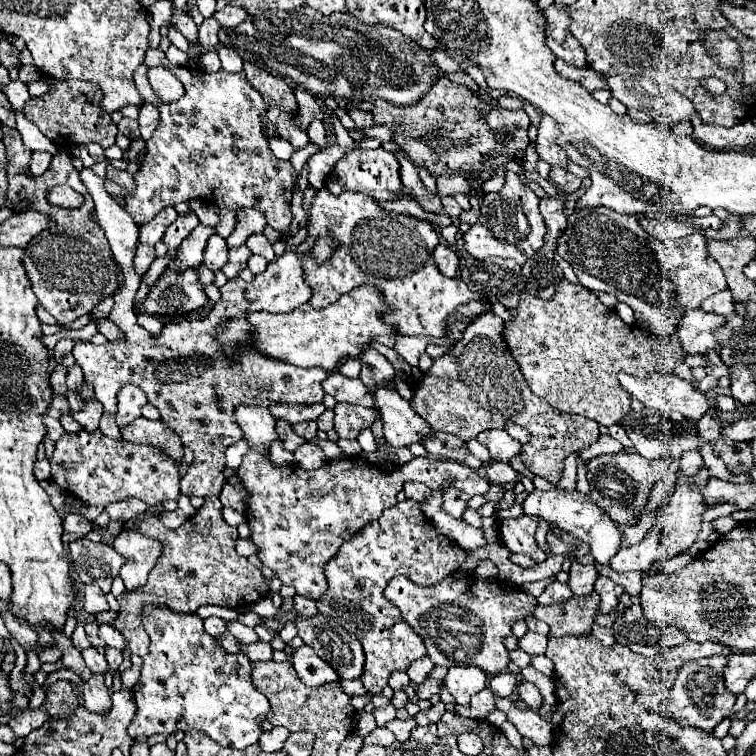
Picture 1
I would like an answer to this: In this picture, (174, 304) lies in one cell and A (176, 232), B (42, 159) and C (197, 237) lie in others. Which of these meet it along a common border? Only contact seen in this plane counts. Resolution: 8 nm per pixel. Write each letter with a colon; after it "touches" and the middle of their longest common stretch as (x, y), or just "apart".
A: apart
B: apart
C: touches (180, 270)

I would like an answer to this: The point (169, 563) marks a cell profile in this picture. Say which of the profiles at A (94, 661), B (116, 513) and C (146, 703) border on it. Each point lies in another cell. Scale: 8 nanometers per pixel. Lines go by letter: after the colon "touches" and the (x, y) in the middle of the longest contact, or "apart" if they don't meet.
A: apart
B: touches (137, 517)
C: touches (143, 622)

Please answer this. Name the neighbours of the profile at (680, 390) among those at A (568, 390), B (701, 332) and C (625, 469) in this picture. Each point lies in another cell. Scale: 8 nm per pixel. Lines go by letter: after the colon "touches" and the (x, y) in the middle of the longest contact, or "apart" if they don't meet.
A: touches (631, 375)
B: apart
C: apart

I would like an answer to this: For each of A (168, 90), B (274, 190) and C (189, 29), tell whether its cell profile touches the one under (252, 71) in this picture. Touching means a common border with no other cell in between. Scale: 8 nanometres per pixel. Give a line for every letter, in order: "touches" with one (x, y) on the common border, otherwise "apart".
A: apart
B: touches (257, 91)
C: apart

